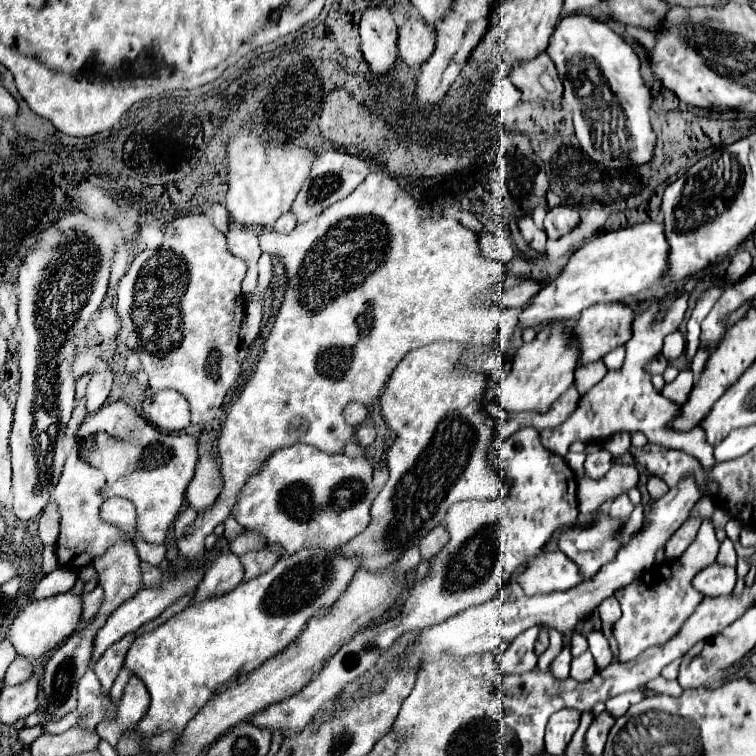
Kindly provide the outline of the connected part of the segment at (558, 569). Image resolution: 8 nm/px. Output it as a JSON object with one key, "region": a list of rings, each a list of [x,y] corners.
{"region":[[[555,548],[529,560],[529,566],[517,576],[517,582],[527,596],[535,596],[571,590],[583,582],[583,576],[579,576],[577,564]]]}

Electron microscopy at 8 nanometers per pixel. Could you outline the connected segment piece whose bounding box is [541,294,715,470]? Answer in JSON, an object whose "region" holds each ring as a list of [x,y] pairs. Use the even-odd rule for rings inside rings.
{"region":[[[681,294],[673,300],[673,304],[669,306],[669,312],[665,314],[665,318],[661,322],[655,322],[655,312],[659,308],[659,304],[651,304],[651,308],[647,312],[643,312],[641,316],[635,316],[631,330],[633,336],[631,340],[624,345],[627,350],[621,370],[613,370],[607,372],[607,376],[595,384],[581,400],[577,410],[573,412],[573,416],[563,422],[559,428],[553,430],[541,430],[541,442],[545,448],[549,448],[551,452],[565,456],[569,446],[579,440],[579,442],[593,442],[597,438],[607,440],[617,432],[643,432],[649,442],[659,444],[659,446],[669,446],[669,448],[681,448],[683,452],[695,456],[701,460],[703,468],[709,470],[715,466],[715,458],[713,458],[713,446],[707,444],[701,426],[695,426],[691,432],[673,432],[667,430],[665,424],[671,416],[675,416],[682,406],[667,400],[661,392],[655,392],[653,384],[651,384],[651,374],[645,372],[645,366],[657,356],[661,354],[663,348],[663,338],[669,332],[675,332],[685,316],[687,310],[687,298],[689,294]]]}

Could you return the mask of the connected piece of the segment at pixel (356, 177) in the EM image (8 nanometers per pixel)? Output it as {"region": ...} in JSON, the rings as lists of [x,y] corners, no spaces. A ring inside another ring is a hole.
{"region":[[[327,150],[323,152],[321,156],[315,158],[313,166],[311,166],[311,172],[307,176],[307,180],[303,182],[293,206],[291,206],[291,212],[295,214],[297,218],[297,224],[303,224],[315,216],[319,216],[319,212],[327,210],[331,204],[335,204],[337,200],[345,198],[351,194],[351,190],[355,186],[359,186],[365,176],[369,174],[369,164],[359,158],[359,156],[351,156],[347,152],[339,152],[339,150]]]}

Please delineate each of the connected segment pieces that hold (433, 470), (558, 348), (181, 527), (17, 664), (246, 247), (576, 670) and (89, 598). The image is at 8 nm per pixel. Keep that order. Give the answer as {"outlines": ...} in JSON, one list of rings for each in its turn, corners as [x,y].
{"outlines":[[[[433,342],[429,346],[407,352],[407,356],[399,362],[395,372],[391,374],[383,394],[381,394],[381,414],[387,426],[397,434],[395,444],[387,452],[389,480],[383,490],[377,494],[371,506],[371,522],[369,526],[355,536],[347,546],[341,548],[341,556],[357,556],[361,560],[359,568],[375,572],[397,562],[403,552],[411,546],[417,546],[419,540],[431,532],[431,528],[439,526],[451,504],[459,500],[491,500],[507,494],[507,482],[493,470],[489,458],[489,448],[495,440],[497,422],[483,408],[483,396],[487,390],[487,378],[477,372],[457,370],[459,356],[463,348],[453,342]]],[[[551,322],[541,328],[533,344],[521,346],[515,352],[511,374],[497,388],[497,400],[507,414],[511,416],[519,412],[545,414],[551,410],[553,402],[559,400],[571,388],[579,352],[567,346],[567,342],[569,334],[563,330],[563,322]]],[[[189,506],[189,508],[185,508],[185,510],[177,516],[177,520],[175,520],[175,526],[173,526],[175,536],[177,536],[177,538],[179,538],[179,536],[183,536],[183,534],[185,534],[185,530],[187,530],[187,526],[191,526],[195,518],[197,518],[197,512],[195,512],[191,506]]],[[[15,658],[11,662],[11,666],[7,668],[7,674],[5,674],[5,684],[7,686],[15,686],[15,684],[21,684],[25,680],[29,680],[33,676],[33,662],[27,660],[27,658]]],[[[231,222],[231,228],[227,232],[227,244],[229,244],[229,250],[247,260],[249,268],[255,270],[257,268],[257,260],[261,256],[261,248],[259,248],[259,238],[257,238],[257,230],[253,228],[241,228],[239,224]]],[[[589,652],[573,658],[573,662],[571,662],[571,678],[579,680],[579,682],[589,680],[597,670],[599,668],[595,668],[595,660],[593,660],[593,656]]],[[[95,586],[95,590],[93,590],[93,592],[83,594],[83,598],[81,598],[81,602],[83,602],[81,620],[85,620],[85,622],[93,620],[93,616],[95,616],[95,614],[97,614],[97,610],[99,610],[101,600],[103,600],[103,588],[101,588],[101,586]]]]}

